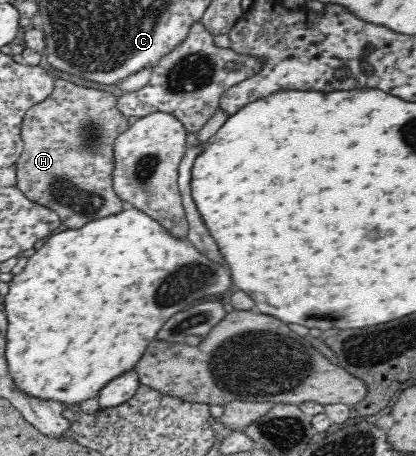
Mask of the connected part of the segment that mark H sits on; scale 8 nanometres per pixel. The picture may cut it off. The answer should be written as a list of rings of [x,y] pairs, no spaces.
[[[55,79],[55,91],[50,99],[30,108],[21,125],[23,152],[17,162],[17,186],[28,200],[46,206],[58,214],[62,225],[78,229],[89,221],[120,213],[124,203],[112,187],[114,150],[112,145],[128,128],[128,118],[118,110],[116,97],[108,91],[96,91]]]

